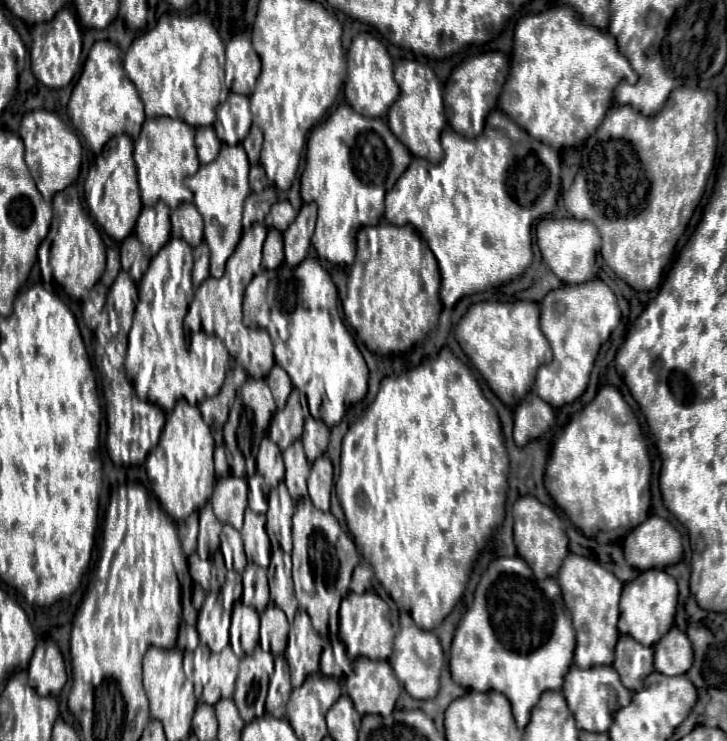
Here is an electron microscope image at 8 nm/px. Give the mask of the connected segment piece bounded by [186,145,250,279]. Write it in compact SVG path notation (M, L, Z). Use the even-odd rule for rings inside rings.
M222 145L216 161L202 165L194 177L186 181L194 193L194 205L204 219L204 241L210 247L210 275L220 279L228 257L242 235L242 205L250 193L248 187L248 157L242 145Z

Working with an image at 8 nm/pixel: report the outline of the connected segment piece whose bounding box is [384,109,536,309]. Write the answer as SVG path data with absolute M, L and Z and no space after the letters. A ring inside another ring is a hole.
M494 109L488 115L488 121L478 139L466 139L456 131L446 129L441 135L441 145L444 158L438 165L418 157L412 159L410 167L398 179L394 189L386 193L384 217L392 225L410 223L428 241L442 275L440 299L444 307L452 309L462 297L512 281L532 265L532 225L536 217L532 209L518 205L506 191L506 167L514 163L514 155L518 155L518 147L522 147L522 129L516 127L500 109Z

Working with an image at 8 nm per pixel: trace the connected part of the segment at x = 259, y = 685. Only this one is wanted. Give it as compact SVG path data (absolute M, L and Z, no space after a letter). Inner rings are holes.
M257 646L254 653L240 661L234 703L246 723L265 713L264 699L267 697L269 678L274 672L272 653Z

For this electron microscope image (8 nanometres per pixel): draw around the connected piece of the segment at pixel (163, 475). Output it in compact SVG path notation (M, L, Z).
M180 399L166 419L157 447L145 462L153 493L172 519L186 519L194 511L202 509L210 499L210 491L216 483L212 453L214 439L210 427L202 421L198 407L188 405L186 399Z

